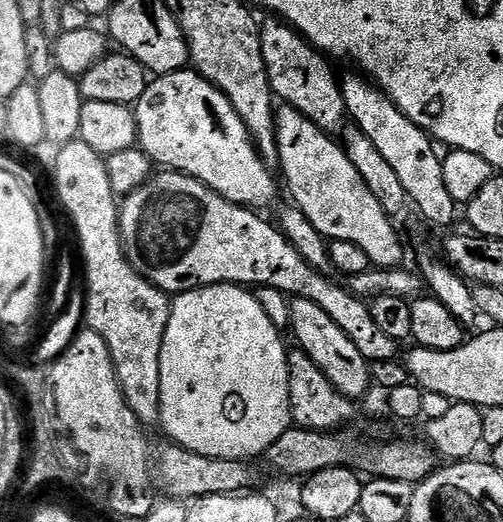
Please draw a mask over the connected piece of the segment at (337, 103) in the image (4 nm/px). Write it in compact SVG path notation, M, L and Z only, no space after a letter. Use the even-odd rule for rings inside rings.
M277 17L261 22L261 52L270 90L283 104L293 107L327 133L334 133L346 119L346 106L339 80L335 79L331 62L316 51L293 27Z

